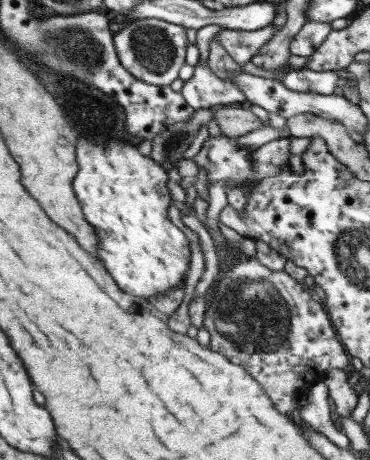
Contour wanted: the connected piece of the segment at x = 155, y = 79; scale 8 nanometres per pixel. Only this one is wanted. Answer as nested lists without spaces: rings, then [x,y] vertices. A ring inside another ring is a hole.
[[[160,18],[134,19],[115,33],[115,45],[121,63],[133,76],[152,85],[170,85],[178,79],[182,66],[187,64],[188,34],[186,27]]]

